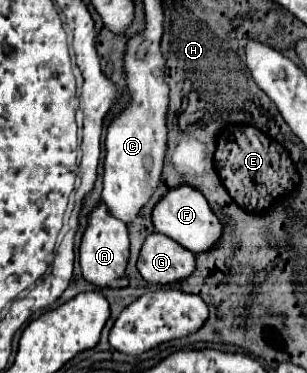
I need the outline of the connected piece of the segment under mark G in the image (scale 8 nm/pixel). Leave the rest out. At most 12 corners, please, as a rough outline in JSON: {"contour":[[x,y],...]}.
{"contour":[[167,235],[145,239],[137,269],[169,285],[195,271],[195,255]]}

